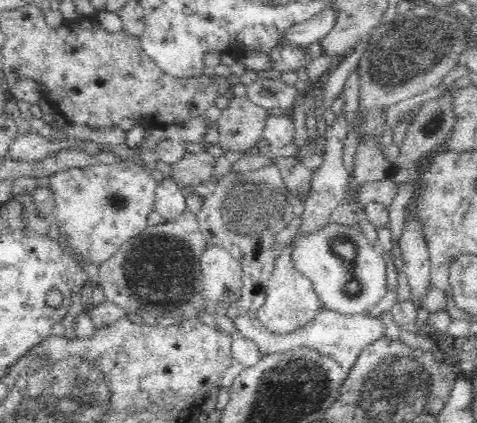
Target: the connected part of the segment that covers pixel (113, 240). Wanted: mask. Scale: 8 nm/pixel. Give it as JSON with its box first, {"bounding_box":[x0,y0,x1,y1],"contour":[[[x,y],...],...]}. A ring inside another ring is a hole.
{"bounding_box":[50,161,158,265],"contour":[[[132,161],[118,164],[88,165],[68,171],[58,172],[50,177],[50,187],[54,191],[55,210],[53,215],[60,230],[60,243],[74,247],[74,250],[88,262],[99,265],[108,260],[126,240],[141,233],[147,226],[147,216],[155,206],[155,194],[158,181],[147,170]]]}

